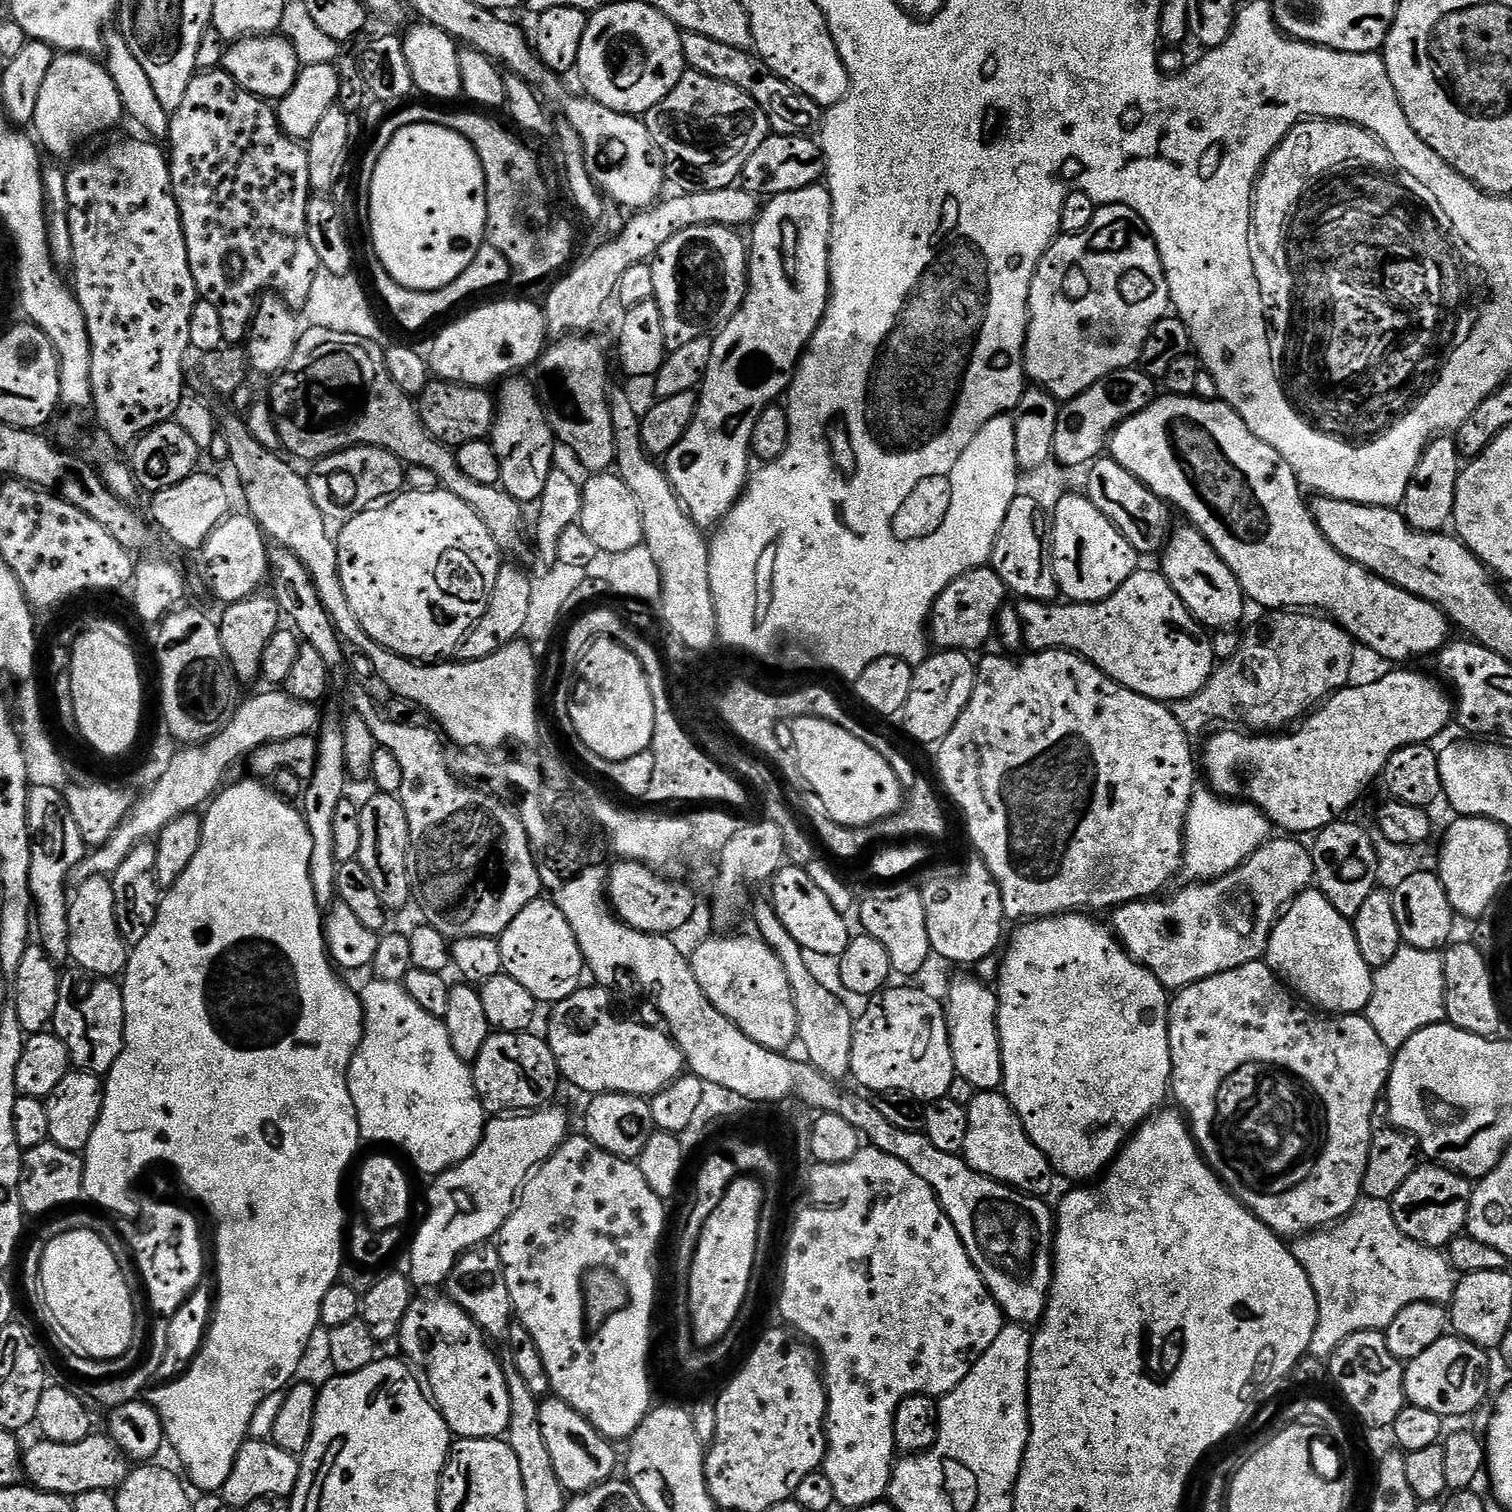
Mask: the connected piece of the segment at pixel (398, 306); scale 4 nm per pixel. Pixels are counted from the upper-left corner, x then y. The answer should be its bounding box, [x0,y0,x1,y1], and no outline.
[371,249,513,332]

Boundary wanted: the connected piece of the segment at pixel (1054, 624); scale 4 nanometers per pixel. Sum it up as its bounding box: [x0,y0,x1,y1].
[1018,570,1217,702]

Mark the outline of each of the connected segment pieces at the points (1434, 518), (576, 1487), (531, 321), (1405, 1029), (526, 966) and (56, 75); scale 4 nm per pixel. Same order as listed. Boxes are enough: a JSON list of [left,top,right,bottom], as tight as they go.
[[1402,434,1462,532],[539,1398,616,1494],[430,300,549,389],[1366,946,1445,1050],[498,899,586,1006],[32,52,125,156]]

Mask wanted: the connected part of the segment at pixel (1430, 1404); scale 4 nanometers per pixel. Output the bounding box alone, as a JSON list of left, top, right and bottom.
[1404,1334,1489,1418]

